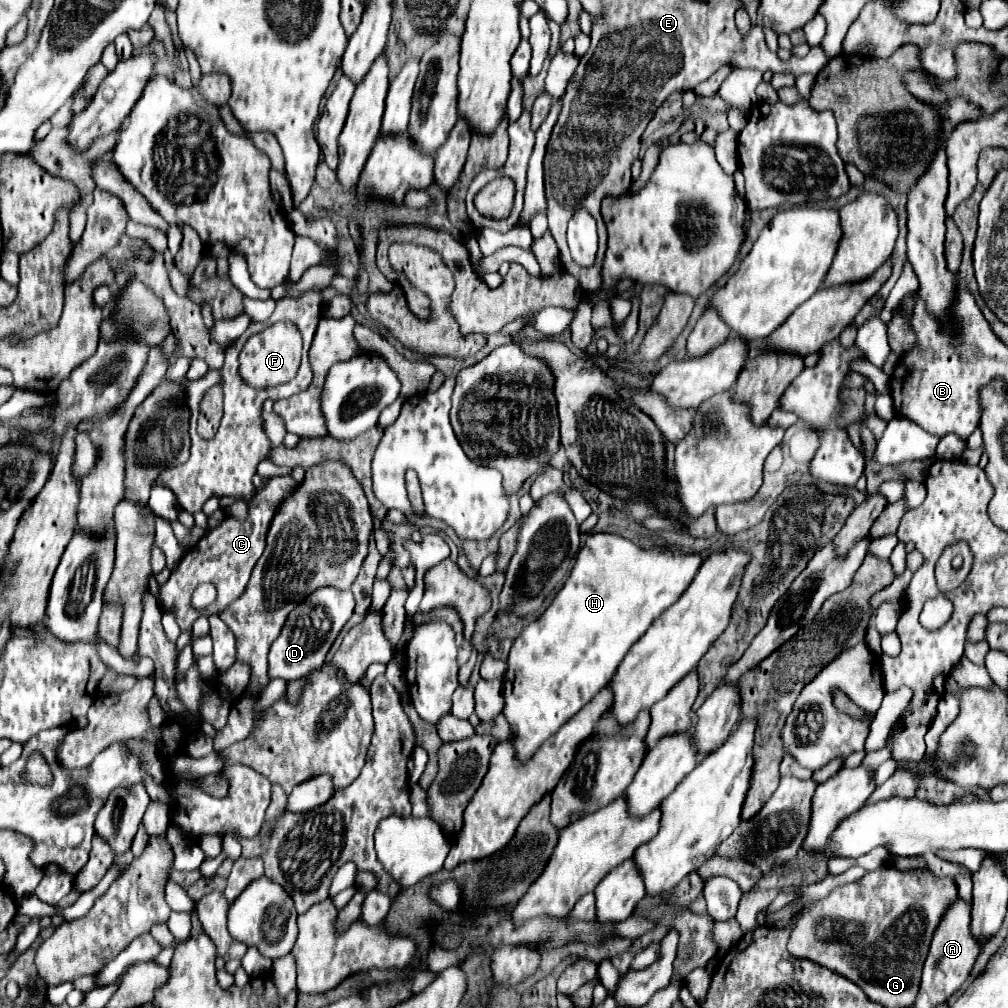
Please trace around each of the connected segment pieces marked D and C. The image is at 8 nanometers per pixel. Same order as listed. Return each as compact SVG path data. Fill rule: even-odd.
M320 588L312 596L308 596L302 604L288 614L288 620L280 632L280 636L272 642L268 654L268 678L282 678L286 682L304 678L310 670L320 668L326 662L326 654L340 634L342 626L350 620L354 610L352 592L344 592L338 588Z
M272 478L270 484L266 484L266 488L260 490L252 498L252 502L248 504L248 516L244 520L240 520L236 516L226 516L216 530L206 532L200 538L198 548L192 548L186 552L178 570L170 576L170 580L164 586L160 586L164 610L174 610L182 630L190 630L194 620L200 616L200 612L196 608L192 608L192 592L196 590L198 584L212 582L216 586L216 590L218 590L218 612L222 612L228 604L232 604L236 598L242 596L242 592L250 580L252 568L264 552L266 534L268 534L272 516L276 514L276 508L298 486L300 486L300 482L296 482L294 478Z

